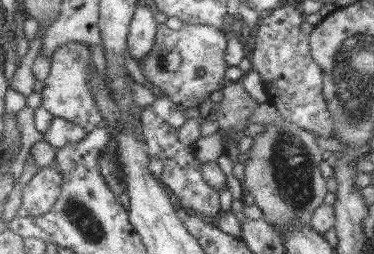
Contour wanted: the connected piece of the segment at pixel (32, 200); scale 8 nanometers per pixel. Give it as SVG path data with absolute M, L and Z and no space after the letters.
M54 166L40 169L22 190L22 205L29 216L40 217L50 212L62 193L62 184L62 174Z

